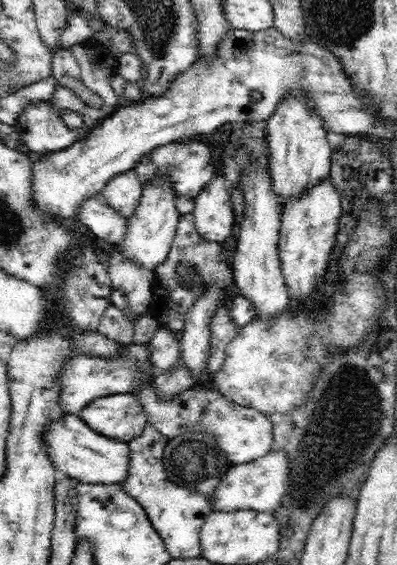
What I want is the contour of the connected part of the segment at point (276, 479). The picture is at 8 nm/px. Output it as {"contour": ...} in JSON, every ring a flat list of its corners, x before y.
{"contour":[[272,449,253,462,231,465,224,479,211,493,209,502,218,511,274,511,286,493,289,475,290,460,287,453,282,449]]}

